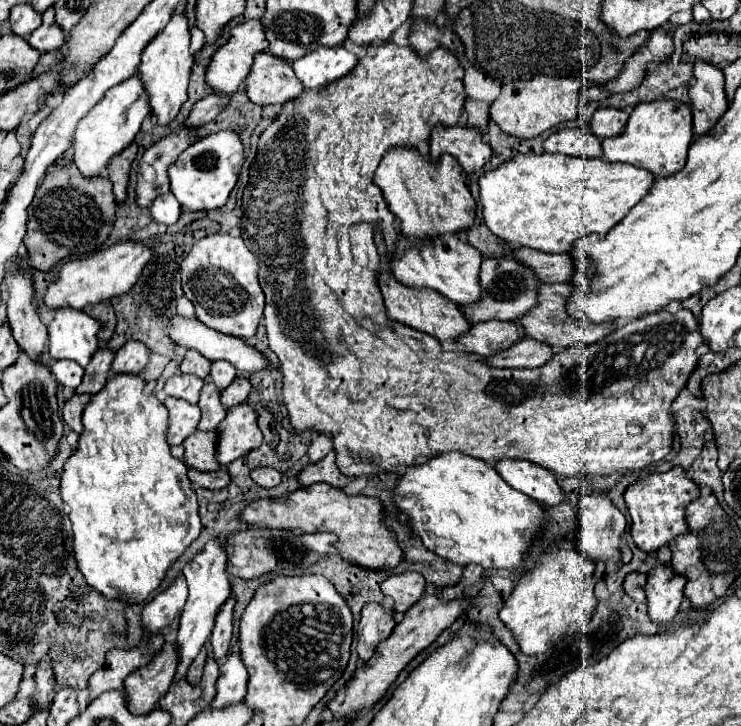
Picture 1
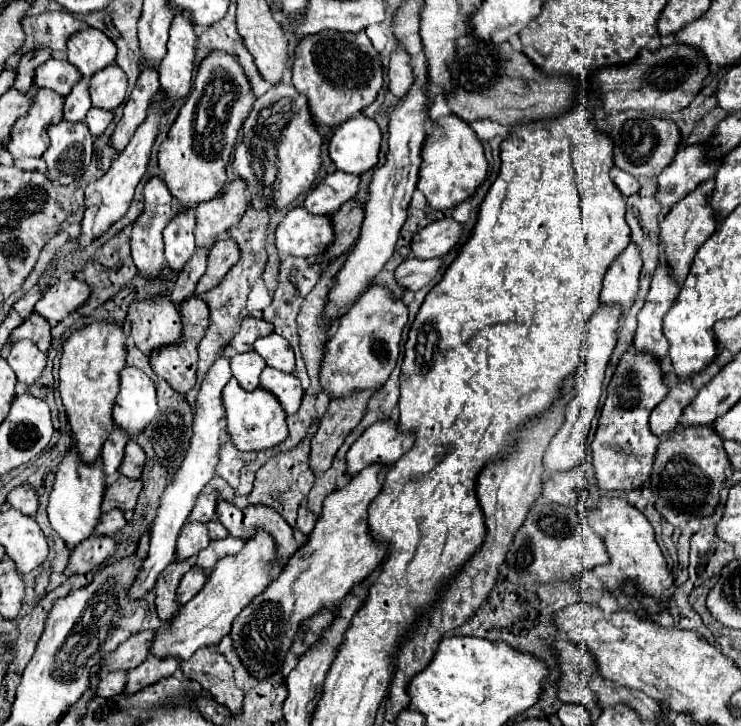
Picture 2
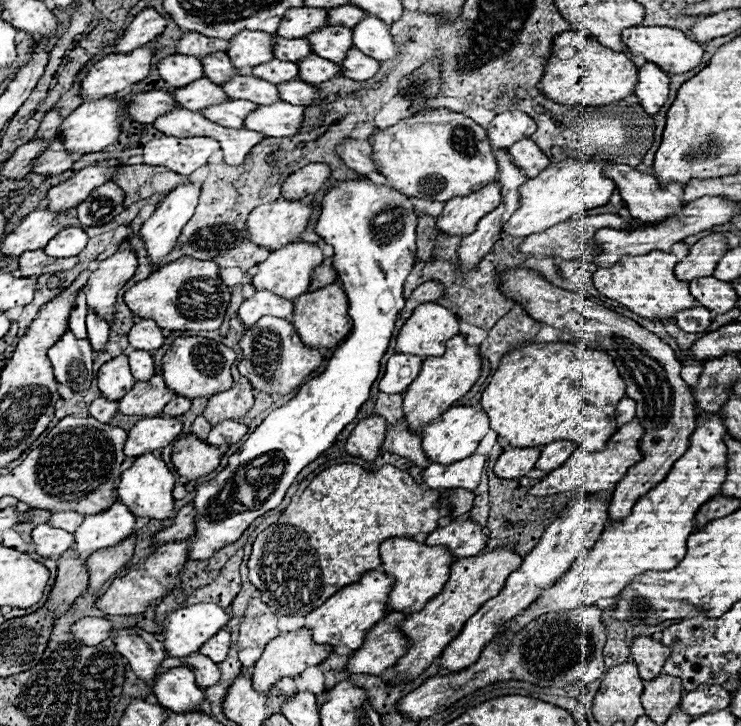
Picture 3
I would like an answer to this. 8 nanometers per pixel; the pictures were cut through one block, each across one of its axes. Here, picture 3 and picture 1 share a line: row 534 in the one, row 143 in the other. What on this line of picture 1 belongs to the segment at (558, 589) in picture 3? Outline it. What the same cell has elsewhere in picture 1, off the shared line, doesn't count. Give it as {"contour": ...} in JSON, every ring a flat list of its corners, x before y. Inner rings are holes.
{"contour":[[654,100,638,104,622,134,616,138,602,140,602,158,606,162,624,162,636,168,644,168,654,174,654,178,670,176,684,168,688,146,694,138,692,132,692,112,686,104,678,100]]}

